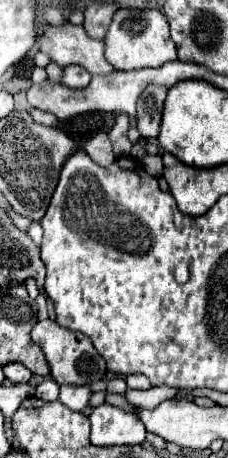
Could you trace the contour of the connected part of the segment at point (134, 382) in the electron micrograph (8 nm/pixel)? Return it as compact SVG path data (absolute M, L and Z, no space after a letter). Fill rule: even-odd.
M132 374L132 376L126 378L126 382L128 382L128 388L136 388L136 390L148 390L148 388L152 388L150 380L146 376L142 376L142 374Z

